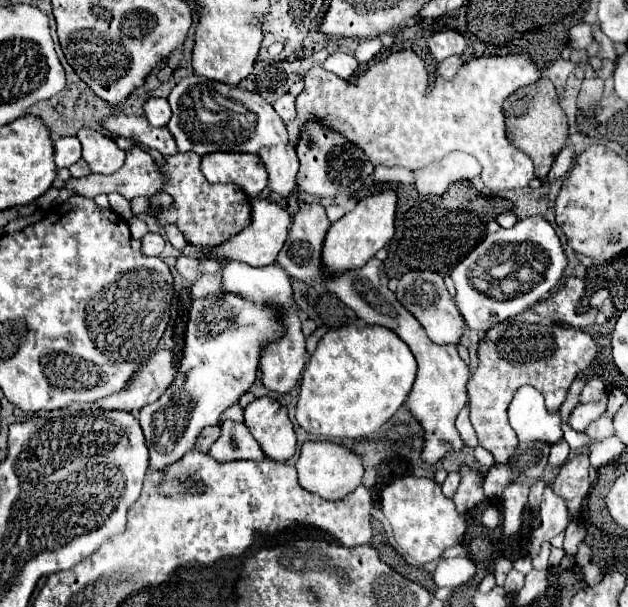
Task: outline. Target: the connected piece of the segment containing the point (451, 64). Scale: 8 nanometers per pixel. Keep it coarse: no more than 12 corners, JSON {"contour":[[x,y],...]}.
{"contour":[[449,56],[437,64],[437,74],[451,80],[457,74],[461,56]]}

